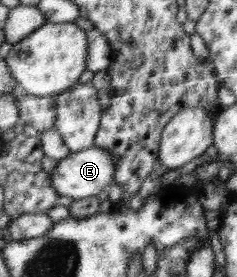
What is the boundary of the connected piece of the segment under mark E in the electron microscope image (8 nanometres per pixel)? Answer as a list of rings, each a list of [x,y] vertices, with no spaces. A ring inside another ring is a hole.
[[[98,146],[70,152],[70,156],[58,160],[52,174],[53,185],[62,196],[73,199],[97,196],[116,177],[116,156]]]

